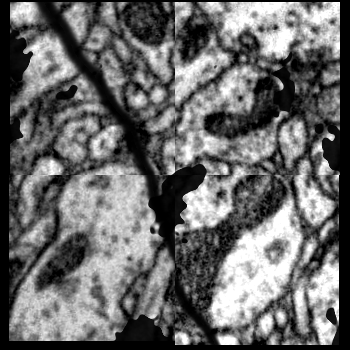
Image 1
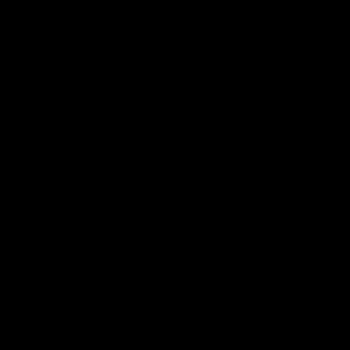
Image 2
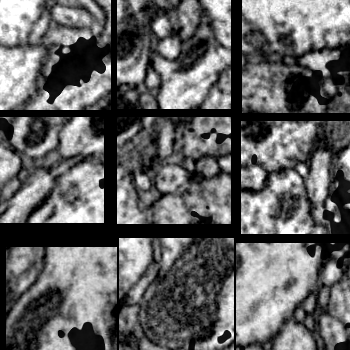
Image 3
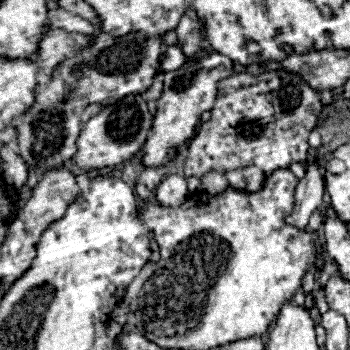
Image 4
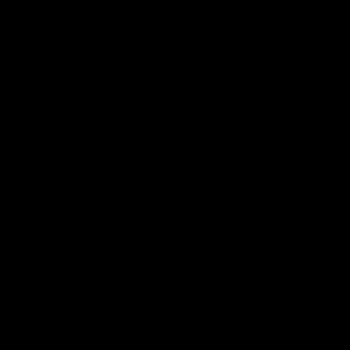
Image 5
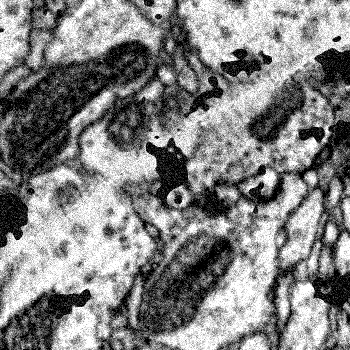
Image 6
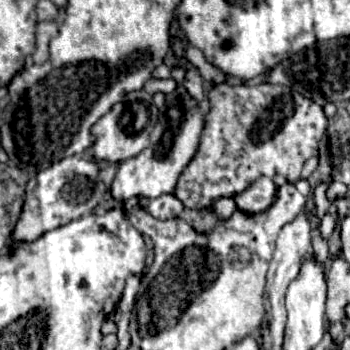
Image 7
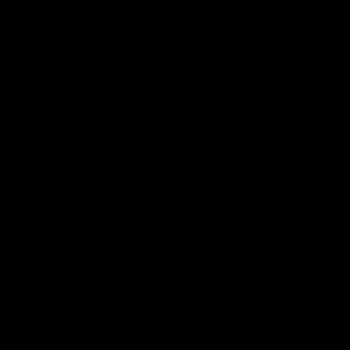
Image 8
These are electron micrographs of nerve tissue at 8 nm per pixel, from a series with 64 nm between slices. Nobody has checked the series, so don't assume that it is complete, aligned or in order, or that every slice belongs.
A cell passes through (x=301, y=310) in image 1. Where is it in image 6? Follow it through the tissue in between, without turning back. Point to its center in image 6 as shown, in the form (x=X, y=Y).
(x=348, y=343)

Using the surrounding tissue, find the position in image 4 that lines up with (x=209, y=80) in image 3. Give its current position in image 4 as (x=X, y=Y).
(x=212, y=88)

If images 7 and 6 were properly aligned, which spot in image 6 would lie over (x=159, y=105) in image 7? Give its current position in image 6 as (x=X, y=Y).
(x=152, y=111)

